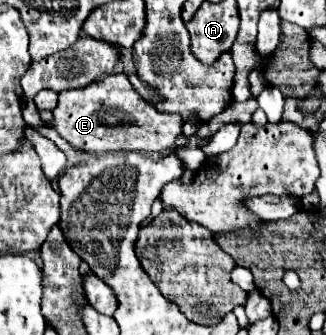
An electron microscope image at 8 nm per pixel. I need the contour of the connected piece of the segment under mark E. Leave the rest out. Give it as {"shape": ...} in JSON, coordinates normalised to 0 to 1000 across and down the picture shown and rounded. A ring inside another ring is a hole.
{"shape":[[[337,221],[313,227],[313,239],[294,239],[288,251],[270,251],[258,263],[184,275],[178,316],[166,328],[166,388],[233,448],[491,454],[515,442],[558,394],[558,352],[546,340],[485,334],[405,263],[387,221]]]}

